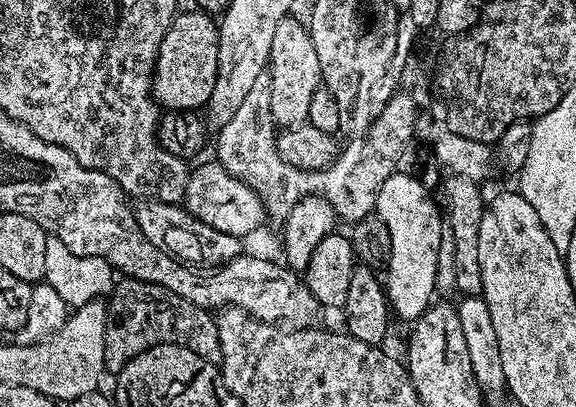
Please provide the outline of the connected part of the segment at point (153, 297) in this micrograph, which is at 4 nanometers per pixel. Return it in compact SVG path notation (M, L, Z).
M121 279L107 297L106 307L104 366L109 373L119 374L138 354L159 344L177 344L217 366L222 362L215 315L209 309L194 306L194 302L186 302L186 298L178 298L178 294L162 286Z

